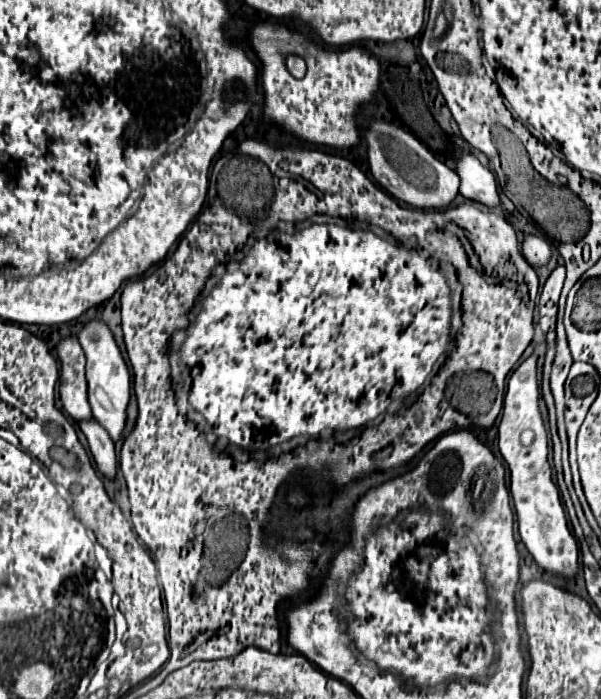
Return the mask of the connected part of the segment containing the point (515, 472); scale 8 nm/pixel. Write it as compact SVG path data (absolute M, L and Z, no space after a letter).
M528 357L510 375L504 397L502 419L498 427L500 453L510 467L510 493L518 515L520 537L534 561L556 575L572 577L578 571L578 543L570 531L560 491L552 481L548 463L548 433L539 409L540 389L536 379L536 357Z

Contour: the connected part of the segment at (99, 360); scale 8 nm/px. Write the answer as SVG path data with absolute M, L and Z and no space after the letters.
M102 319L88 321L80 333L78 341L86 353L86 379L88 379L88 401L92 407L92 415L106 427L110 437L118 441L124 425L126 425L126 405L130 399L130 371L122 357L122 351L116 345L116 339L110 327Z

